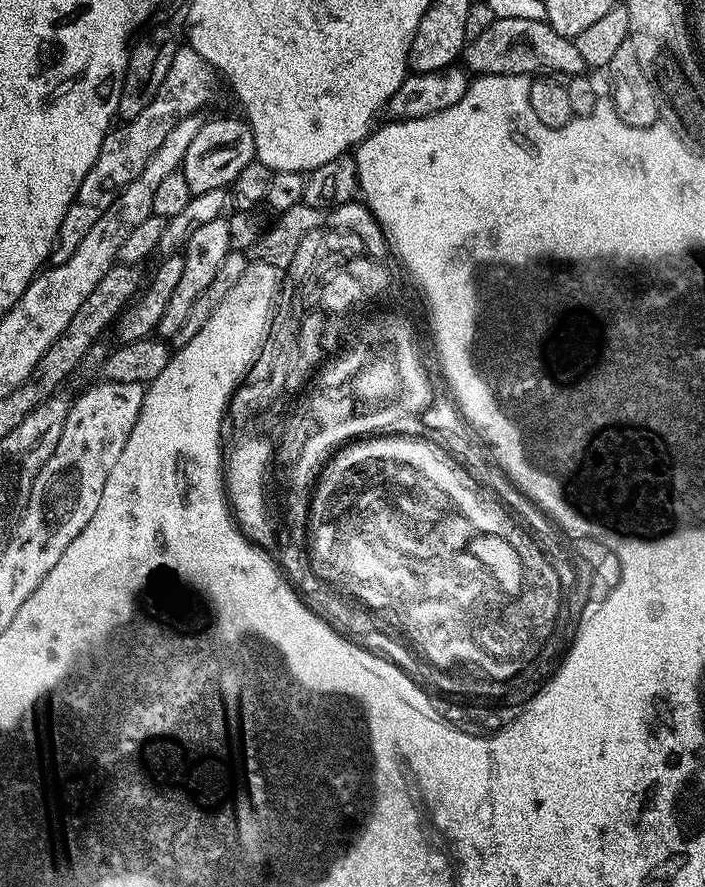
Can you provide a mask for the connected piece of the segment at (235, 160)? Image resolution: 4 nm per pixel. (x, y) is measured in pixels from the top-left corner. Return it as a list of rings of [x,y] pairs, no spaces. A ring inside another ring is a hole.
[[[205,119],[198,134],[194,134],[194,142],[184,155],[182,171],[186,184],[190,186],[193,196],[206,194],[206,190],[218,190],[235,185],[238,174],[246,170],[256,160],[256,147],[252,130],[243,119],[211,120]]]

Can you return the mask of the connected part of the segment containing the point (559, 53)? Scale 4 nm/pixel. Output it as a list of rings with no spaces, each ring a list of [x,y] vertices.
[[[495,19],[478,38],[465,43],[462,60],[469,73],[481,76],[531,77],[547,73],[547,68],[557,68],[571,78],[581,75],[586,68],[575,39],[558,34],[544,20]]]

